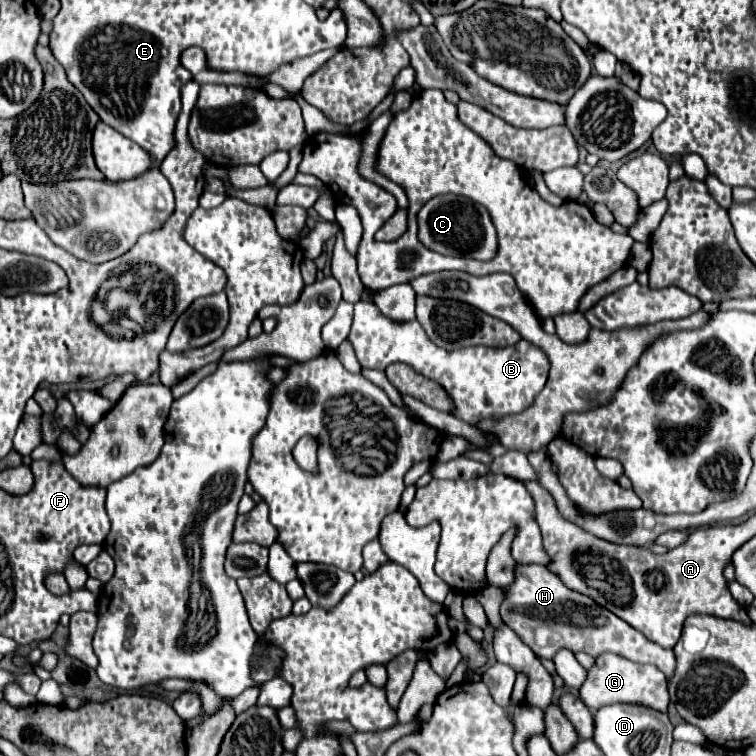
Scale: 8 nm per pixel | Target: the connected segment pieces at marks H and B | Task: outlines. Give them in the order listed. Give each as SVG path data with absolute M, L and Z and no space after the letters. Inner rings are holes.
M534 564L534 566L516 566L516 582L512 586L508 586L508 598L502 602L499 612L502 620L510 628L514 628L514 632L538 656L542 656L546 660L552 660L560 648L568 648L574 654L576 652L586 652L594 658L598 658L604 652L612 652L612 654L618 654L626 660L632 660L632 662L638 662L638 664L654 664L656 668L660 668L666 674L668 680L674 676L674 674L670 674L670 672L676 670L676 658L674 658L672 650L662 650L660 646L654 646L654 642L646 642L646 638L642 638L642 634L638 634L638 630L630 628L616 614L602 608L592 598L566 588L562 584L562 580L554 572L550 572L546 566L538 566L538 564Z
M362 300L354 304L354 322L348 342L364 368L386 370L386 366L402 362L412 366L414 372L438 382L454 402L454 410L450 414L468 422L472 428L478 428L482 420L502 420L530 408L546 386L550 372L550 360L544 350L538 350L538 346L528 340L520 340L508 348L470 346L446 352L426 336L416 320L406 322L406 326L394 326L394 322L382 318L380 310L372 302Z

